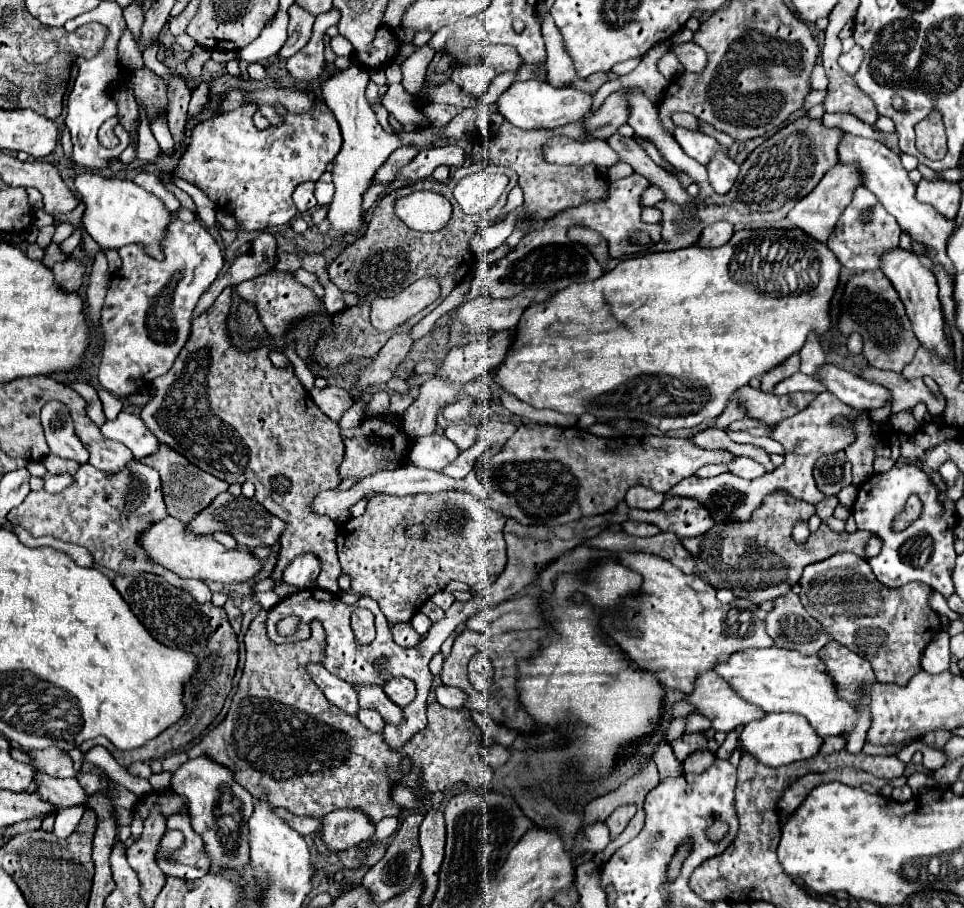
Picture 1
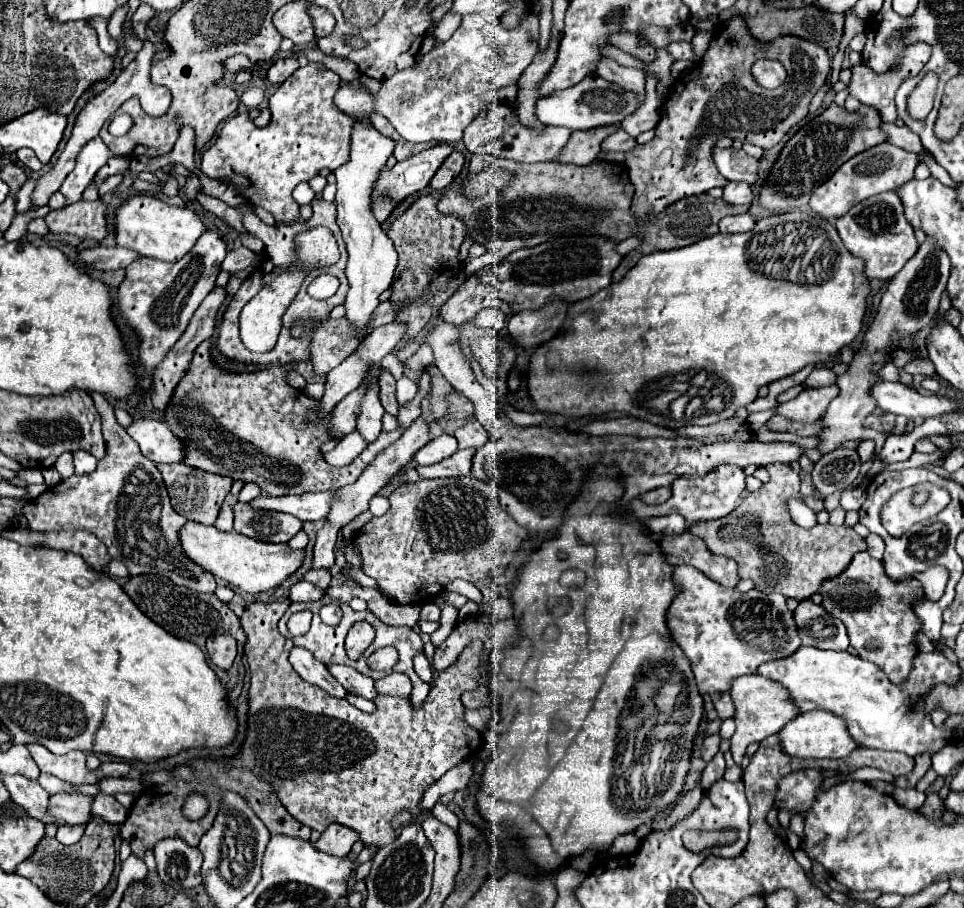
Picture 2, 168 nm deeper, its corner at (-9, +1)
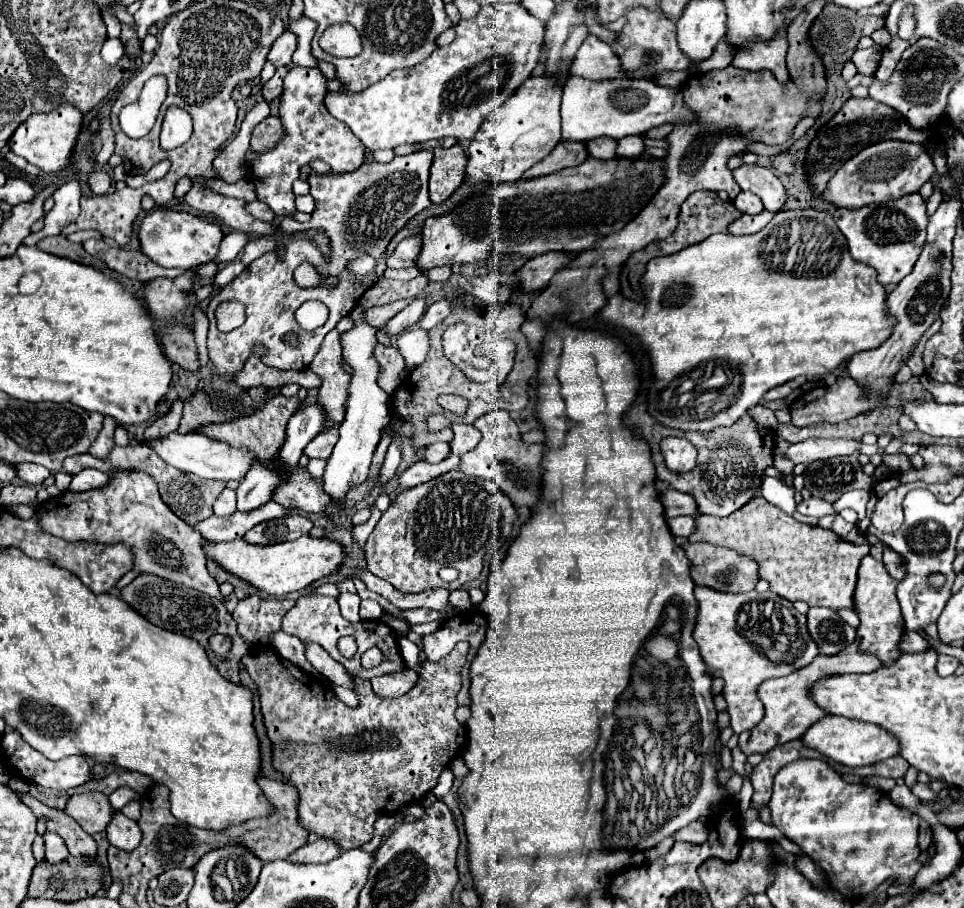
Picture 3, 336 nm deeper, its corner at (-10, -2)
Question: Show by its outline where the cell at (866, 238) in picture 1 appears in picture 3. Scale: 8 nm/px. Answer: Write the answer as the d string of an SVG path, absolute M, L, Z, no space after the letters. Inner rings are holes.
M912 193L888 203L872 203L862 209L836 209L834 221L848 239L850 253L856 261L868 263L878 271L882 285L898 285L920 257L920 249L926 241L926 201L920 193Z

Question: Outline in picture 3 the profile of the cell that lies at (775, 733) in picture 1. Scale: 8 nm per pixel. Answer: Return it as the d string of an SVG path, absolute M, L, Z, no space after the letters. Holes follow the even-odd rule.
M830 715L830 717L820 719L816 725L812 725L804 733L802 741L810 749L816 749L822 755L826 755L828 759L842 763L842 765L848 765L848 767L874 765L878 761L884 761L884 759L900 753L900 745L896 741L896 737L892 737L892 733L888 733L886 729L880 729L880 725L852 721L852 719L844 719L838 715Z

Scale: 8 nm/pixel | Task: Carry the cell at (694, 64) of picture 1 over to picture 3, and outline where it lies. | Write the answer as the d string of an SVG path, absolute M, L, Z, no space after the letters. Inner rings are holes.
M630 9L626 15L626 25L618 31L612 49L620 59L620 65L628 71L628 77L650 79L664 71L688 69L688 61L678 49L676 41L676 23L666 19L662 13L652 13L650 9Z

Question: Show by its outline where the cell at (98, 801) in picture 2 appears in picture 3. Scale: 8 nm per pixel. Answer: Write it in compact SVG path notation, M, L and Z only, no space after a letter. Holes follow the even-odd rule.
M120 811L114 813L112 823L106 829L106 837L108 837L110 845L114 845L116 849L126 851L126 853L136 849L140 845L140 841L142 841L142 833L140 833L138 823L128 819Z

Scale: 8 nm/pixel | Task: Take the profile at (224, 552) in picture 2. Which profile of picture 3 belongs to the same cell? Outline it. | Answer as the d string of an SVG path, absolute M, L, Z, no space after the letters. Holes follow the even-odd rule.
M304 535L300 539L276 545L250 545L244 539L234 539L226 543L206 543L204 553L220 563L226 571L238 575L240 579L248 581L256 589L268 595L288 595L300 589L306 589L314 581L332 575L346 559L346 551L340 543L332 539L314 539Z

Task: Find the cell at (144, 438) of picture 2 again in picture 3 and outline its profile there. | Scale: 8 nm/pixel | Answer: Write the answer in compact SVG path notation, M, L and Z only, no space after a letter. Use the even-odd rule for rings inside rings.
M170 433L166 439L160 441L150 441L148 447L152 447L166 463L174 465L180 471L188 471L194 473L202 479L220 479L220 481L242 481L248 473L248 469L256 463L256 457L252 451L246 449L236 449L230 447L224 441L216 441L212 437L206 437L202 433L188 433L188 435L178 435L178 433Z

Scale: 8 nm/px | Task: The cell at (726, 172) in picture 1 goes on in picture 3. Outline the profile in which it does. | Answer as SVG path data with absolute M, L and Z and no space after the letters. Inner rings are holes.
M742 191L742 193L736 197L734 207L736 207L740 213L748 213L748 215L760 213L760 211L764 209L760 197L756 197L754 193L748 193L748 191Z

